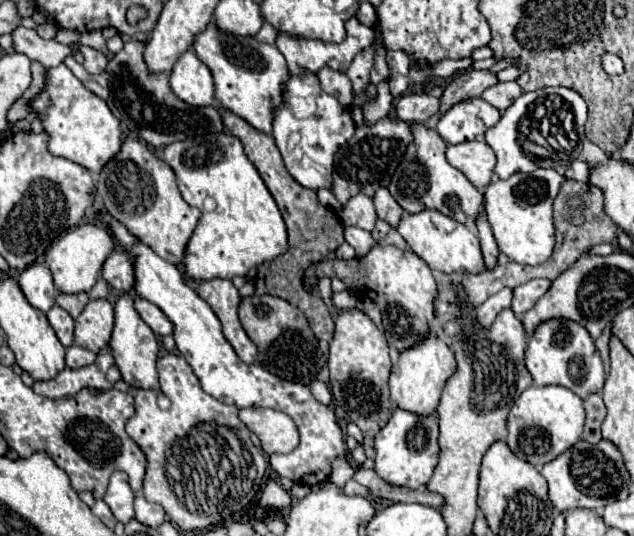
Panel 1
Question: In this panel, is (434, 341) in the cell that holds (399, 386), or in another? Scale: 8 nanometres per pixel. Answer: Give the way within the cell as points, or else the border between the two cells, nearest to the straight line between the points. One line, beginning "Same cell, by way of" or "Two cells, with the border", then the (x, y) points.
Same cell, by way of (424, 366)

